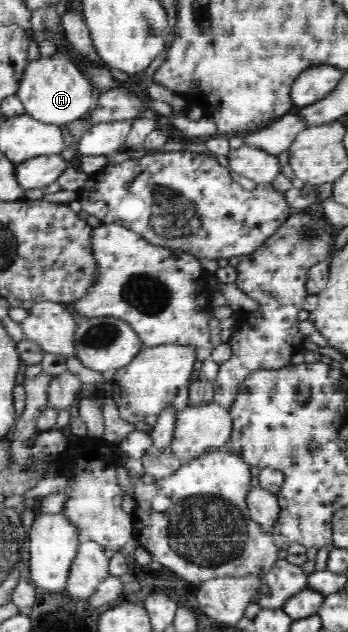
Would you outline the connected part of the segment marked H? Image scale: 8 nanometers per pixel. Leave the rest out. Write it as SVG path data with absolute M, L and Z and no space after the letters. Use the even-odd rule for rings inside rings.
M61 53L27 62L16 95L28 115L47 124L68 125L73 120L84 118L93 108L93 87L90 81L69 57Z

